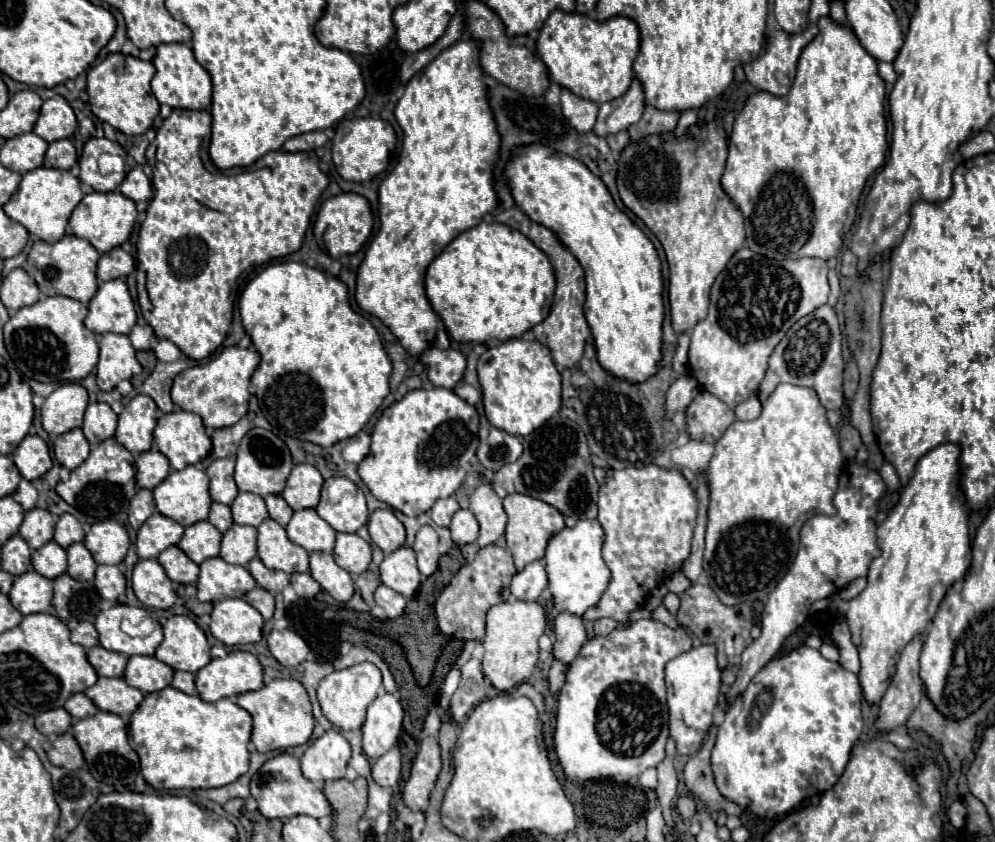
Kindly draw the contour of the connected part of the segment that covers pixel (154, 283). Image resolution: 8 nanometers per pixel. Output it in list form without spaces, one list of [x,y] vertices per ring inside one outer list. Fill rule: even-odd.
[[[173,109],[173,113],[163,119],[155,137],[157,163],[153,169],[153,197],[137,239],[141,315],[153,327],[155,337],[169,339],[185,357],[195,361],[207,359],[223,343],[233,319],[231,287],[237,277],[251,265],[263,265],[271,259],[295,253],[301,247],[315,203],[329,183],[313,151],[271,151],[239,175],[213,175],[205,171],[199,157],[201,139],[209,133],[209,111]],[[199,199],[217,199],[217,209],[201,205]]]

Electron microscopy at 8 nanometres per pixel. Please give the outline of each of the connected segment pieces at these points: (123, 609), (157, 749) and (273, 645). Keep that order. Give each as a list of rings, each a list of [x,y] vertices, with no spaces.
[[[115,603],[97,615],[95,627],[99,631],[101,647],[105,647],[107,651],[129,655],[129,657],[131,655],[153,655],[163,639],[161,625],[155,621],[155,629],[147,637],[131,637],[121,631],[121,621],[129,615],[129,611],[135,611],[135,607]]]
[[[165,687],[157,693],[145,695],[137,711],[131,715],[129,733],[133,749],[141,759],[141,775],[157,791],[223,787],[237,781],[249,769],[247,743],[251,737],[251,715],[231,699],[205,703],[199,695],[185,695],[175,687]]]
[[[283,629],[283,631],[271,631],[267,637],[267,645],[271,655],[285,667],[299,665],[307,659],[307,656],[313,651],[301,639],[295,631]]]

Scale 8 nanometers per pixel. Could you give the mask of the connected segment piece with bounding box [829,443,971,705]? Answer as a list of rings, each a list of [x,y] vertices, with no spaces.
[[[953,443],[939,445],[937,449],[931,449],[927,455],[919,459],[913,479],[901,491],[899,503],[877,529],[877,545],[881,549],[881,555],[875,557],[869,565],[867,587],[851,601],[843,601],[835,595],[830,596],[830,609],[839,610],[843,614],[847,612],[851,639],[861,659],[861,669],[857,677],[863,689],[863,699],[871,705],[879,703],[881,697],[885,695],[905,645],[927,631],[941,601],[947,595],[947,589],[955,581],[961,581],[969,569],[971,539],[967,529],[967,509],[957,489],[957,471],[959,471],[957,459],[959,459],[959,447]]]

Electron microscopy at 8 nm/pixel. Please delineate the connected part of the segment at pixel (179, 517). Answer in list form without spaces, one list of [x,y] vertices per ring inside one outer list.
[[[189,465],[181,471],[171,471],[155,489],[153,489],[155,507],[161,515],[189,527],[197,521],[207,519],[211,497],[209,497],[209,479],[205,471]]]

